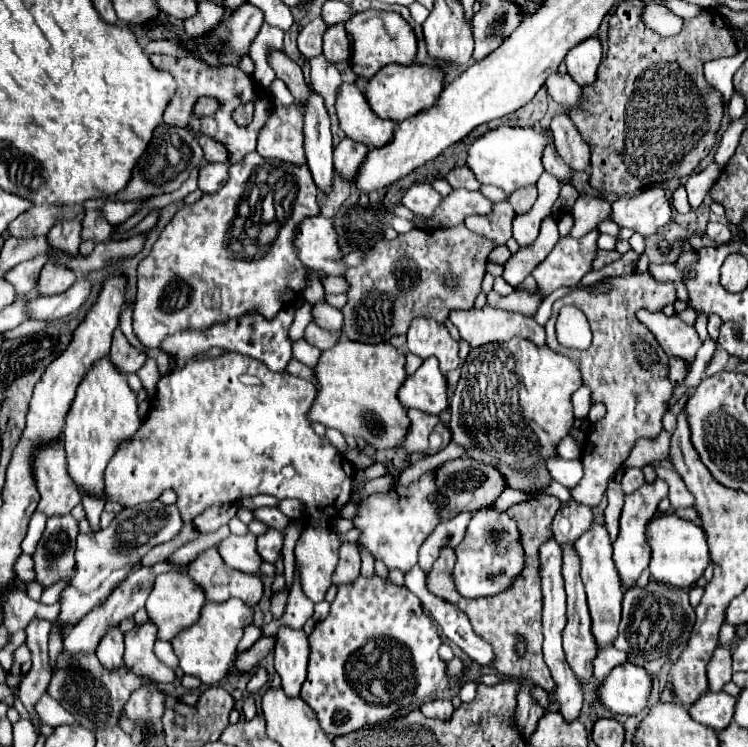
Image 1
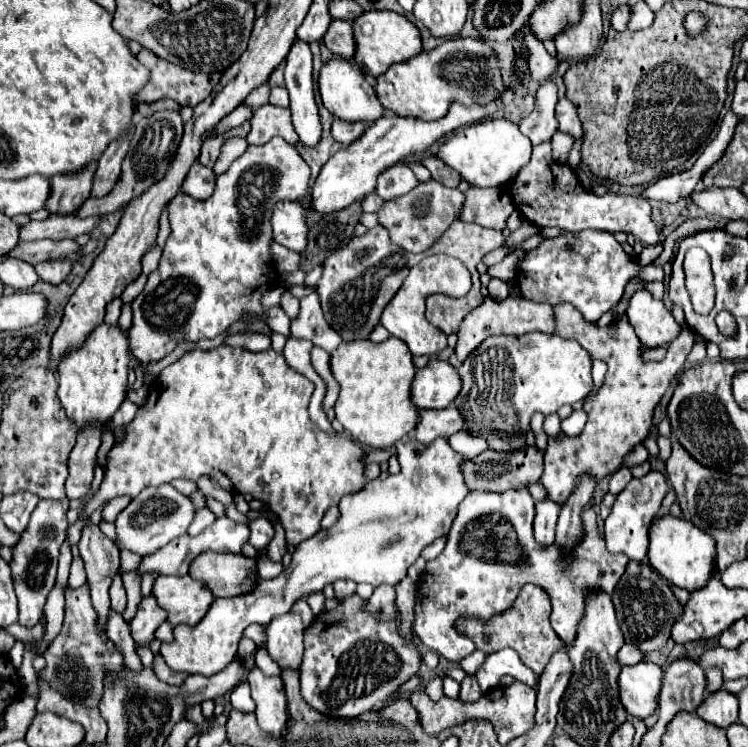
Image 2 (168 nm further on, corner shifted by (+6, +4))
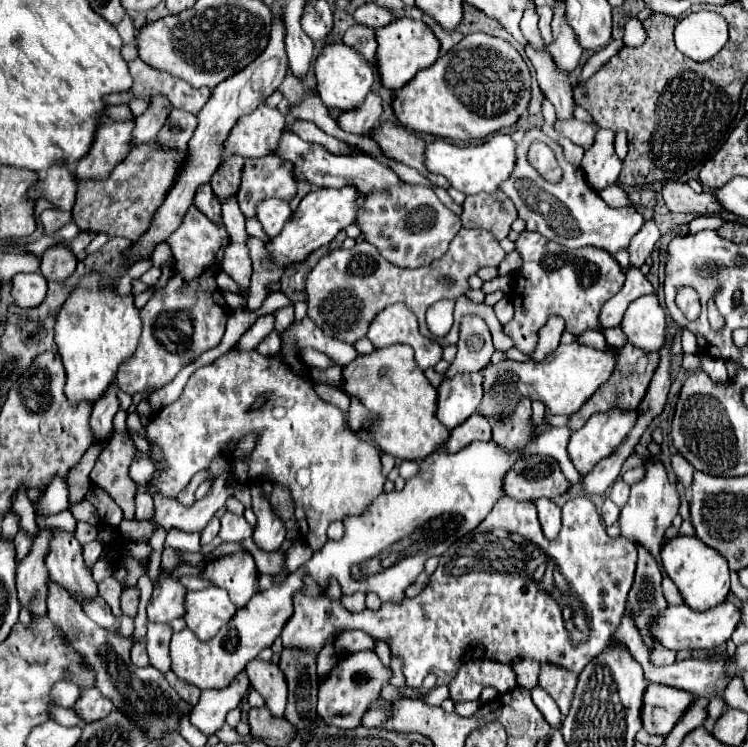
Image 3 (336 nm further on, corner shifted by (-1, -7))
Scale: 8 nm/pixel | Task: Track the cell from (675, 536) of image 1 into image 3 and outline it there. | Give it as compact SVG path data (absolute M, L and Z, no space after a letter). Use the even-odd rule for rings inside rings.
M677 535L677 537L669 539L661 549L661 561L663 561L665 573L677 585L685 605L689 605L693 611L707 611L725 601L725 597L729 593L727 559L723 559L723 555L719 555L719 551L713 551L711 547L701 543L697 537Z

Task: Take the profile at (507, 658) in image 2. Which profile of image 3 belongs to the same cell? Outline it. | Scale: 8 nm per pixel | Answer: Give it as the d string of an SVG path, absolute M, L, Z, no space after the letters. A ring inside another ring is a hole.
M535 687L535 691L531 691L531 697L537 705L537 709L543 713L543 717L547 719L547 723L555 729L561 727L561 713L559 713L559 707L557 703L551 699L551 695L547 695L541 687Z

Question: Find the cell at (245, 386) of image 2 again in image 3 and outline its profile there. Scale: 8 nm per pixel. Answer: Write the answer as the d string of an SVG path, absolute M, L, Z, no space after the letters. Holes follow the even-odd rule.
M311 319L293 323L283 339L285 347L273 357L263 357L257 351L231 349L211 365L199 367L189 377L181 397L149 421L147 435L161 445L167 459L167 475L159 479L155 471L151 485L157 485L165 497L177 497L197 471L223 455L221 447L225 443L231 439L237 443L243 435L257 433L259 441L249 457L249 477L255 481L277 481L289 487L297 509L299 531L307 545L319 551L327 541L329 523L343 521L347 515L361 515L383 493L381 451L349 429L339 407L315 395L299 357L299 349L313 347L344 367L357 357L353 345L327 339ZM261 393L269 395L267 403L257 411L247 411ZM301 467L313 469L309 489L299 487L295 481Z

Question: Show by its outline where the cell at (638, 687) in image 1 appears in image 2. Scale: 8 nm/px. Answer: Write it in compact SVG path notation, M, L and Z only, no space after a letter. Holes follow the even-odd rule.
M638 662L634 666L622 666L618 676L620 702L626 708L626 714L648 718L658 708L662 668L652 662Z

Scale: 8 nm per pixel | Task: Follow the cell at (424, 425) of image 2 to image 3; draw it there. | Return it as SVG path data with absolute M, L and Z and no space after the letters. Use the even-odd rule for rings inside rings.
M481 413L471 415L471 419L451 431L451 439L447 439L445 451L457 453L473 441L491 441L491 425Z

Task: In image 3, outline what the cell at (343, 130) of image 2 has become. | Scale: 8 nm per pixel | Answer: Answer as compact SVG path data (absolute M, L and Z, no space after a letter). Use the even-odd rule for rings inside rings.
M369 91L365 101L361 105L341 113L337 123L339 123L339 127L343 131L357 133L357 135L367 135L379 123L379 115L381 113L383 113L381 97L375 91Z

